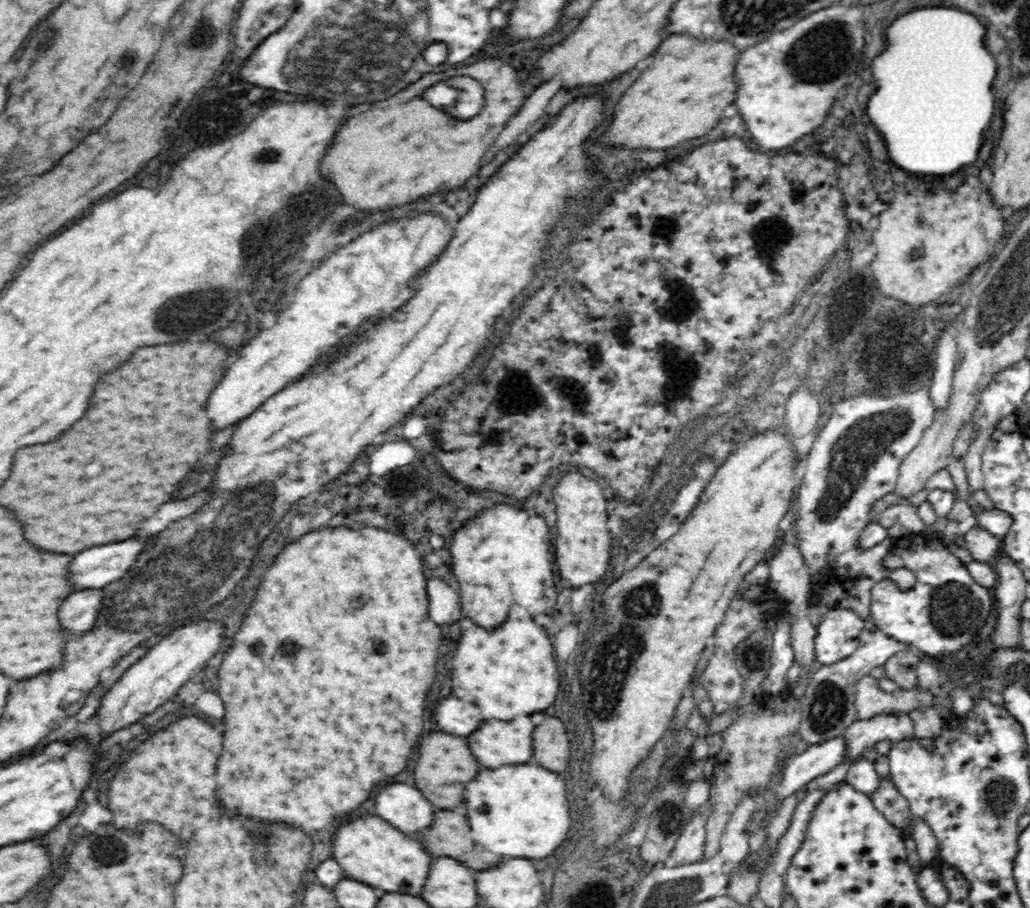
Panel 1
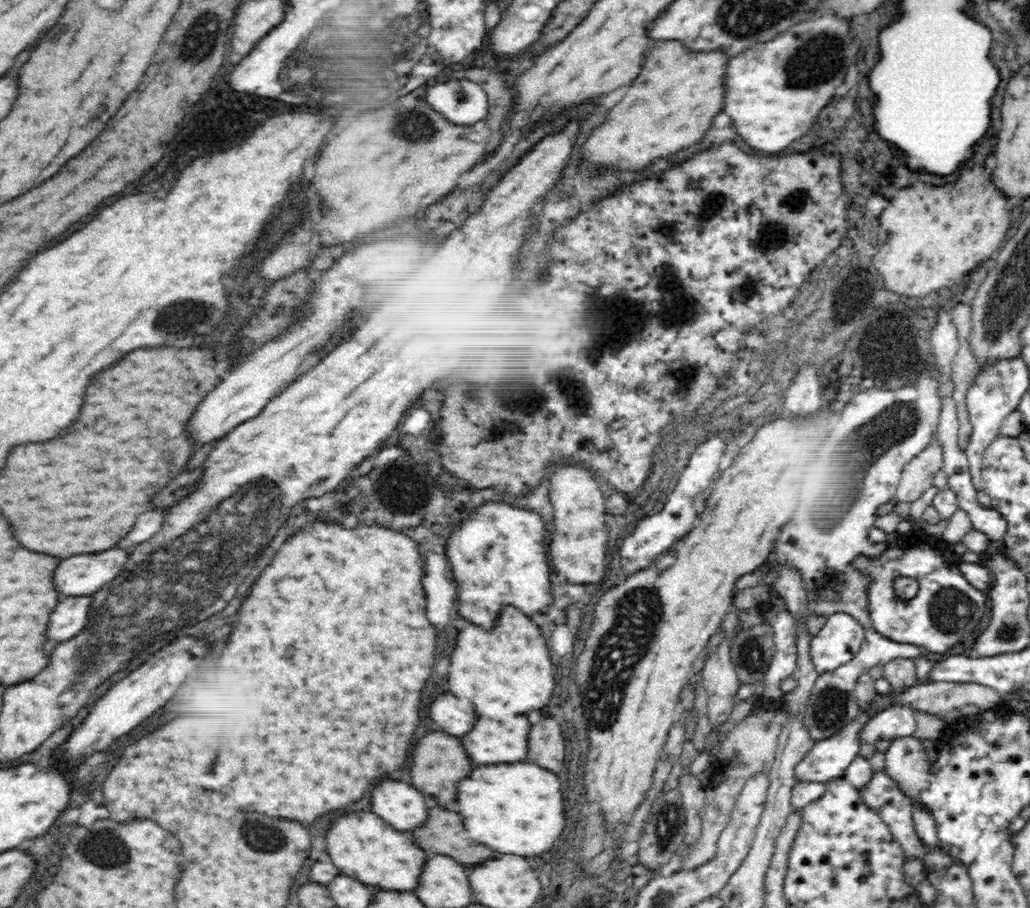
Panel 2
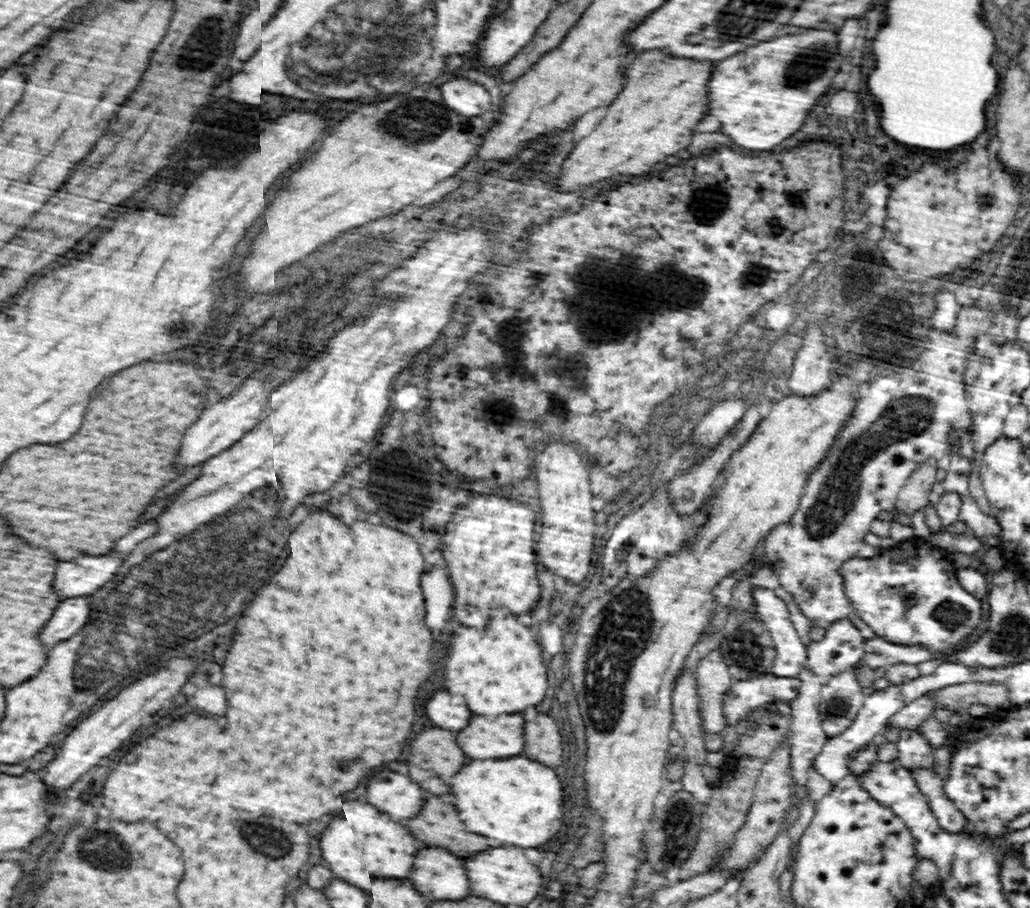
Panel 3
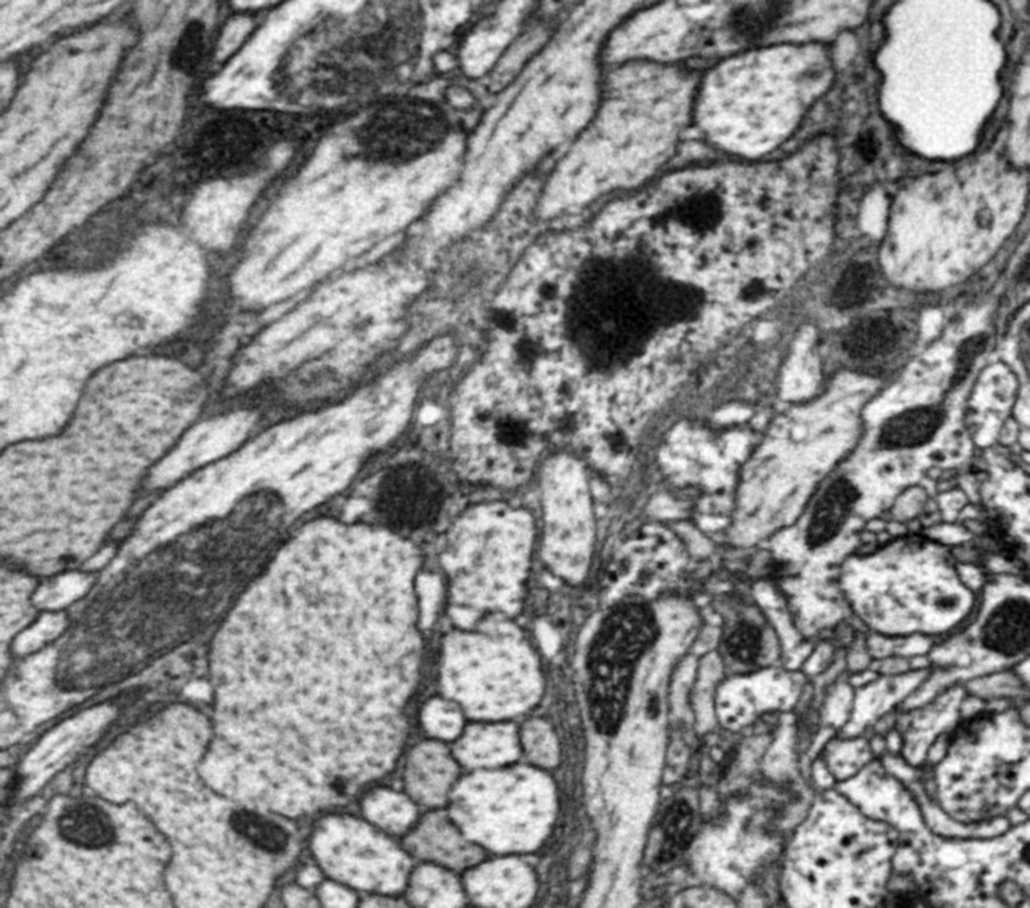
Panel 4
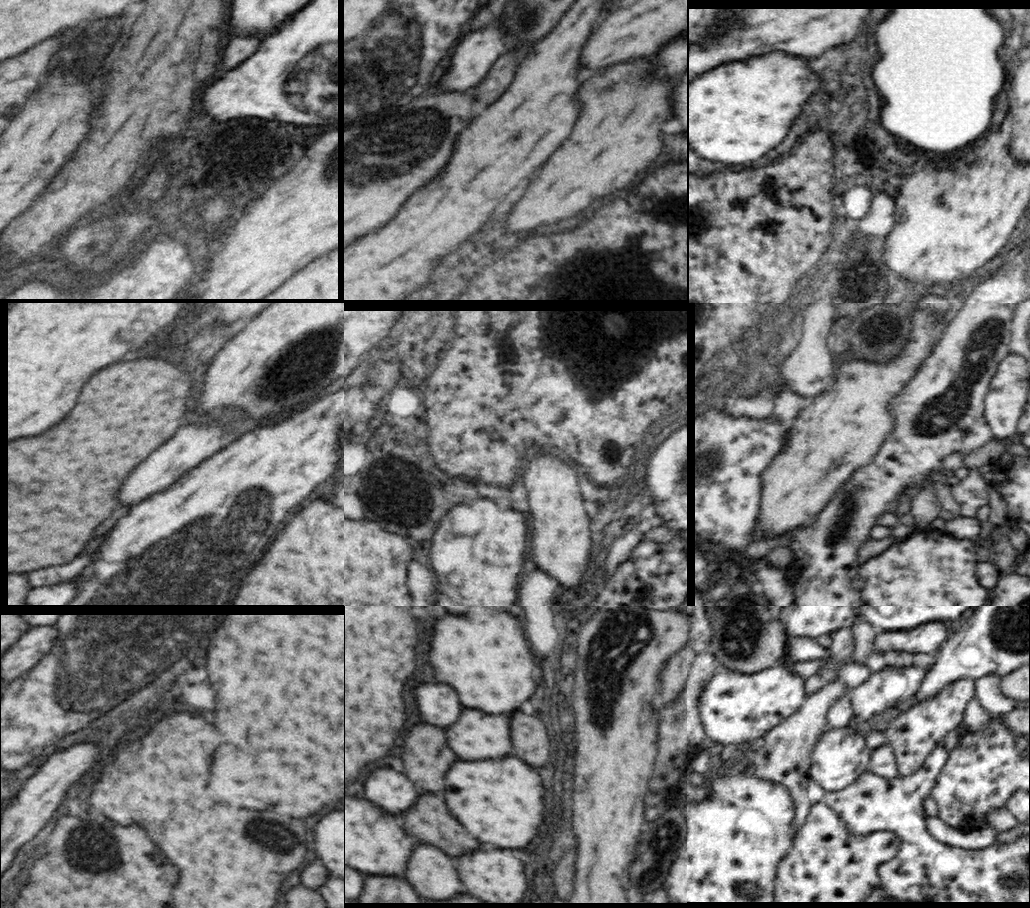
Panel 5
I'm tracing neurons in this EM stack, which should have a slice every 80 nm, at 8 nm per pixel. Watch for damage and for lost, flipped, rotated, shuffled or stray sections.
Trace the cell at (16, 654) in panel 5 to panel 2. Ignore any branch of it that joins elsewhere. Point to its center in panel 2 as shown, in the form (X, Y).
(70, 618)

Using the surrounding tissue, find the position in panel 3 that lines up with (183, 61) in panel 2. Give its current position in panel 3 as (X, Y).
(187, 62)

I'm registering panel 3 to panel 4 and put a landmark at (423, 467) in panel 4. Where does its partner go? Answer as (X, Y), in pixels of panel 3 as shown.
(408, 454)

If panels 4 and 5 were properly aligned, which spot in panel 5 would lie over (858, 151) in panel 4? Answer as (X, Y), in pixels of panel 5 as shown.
(857, 157)

